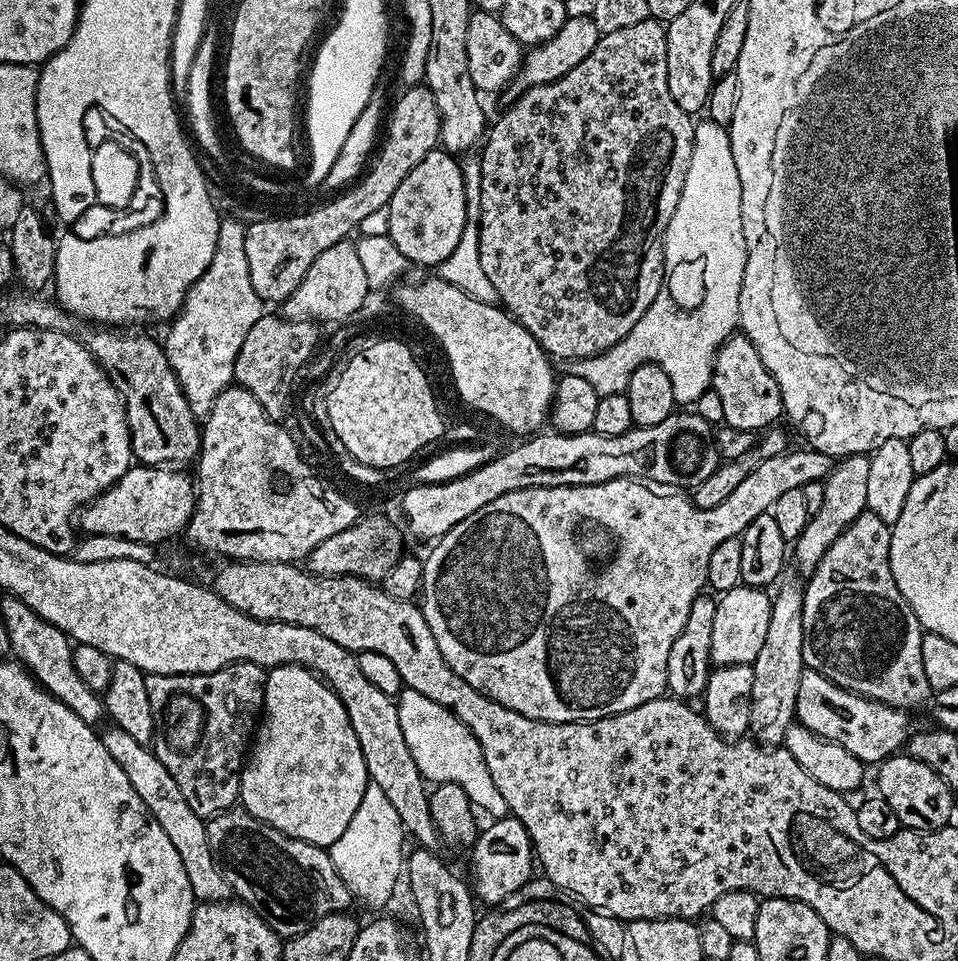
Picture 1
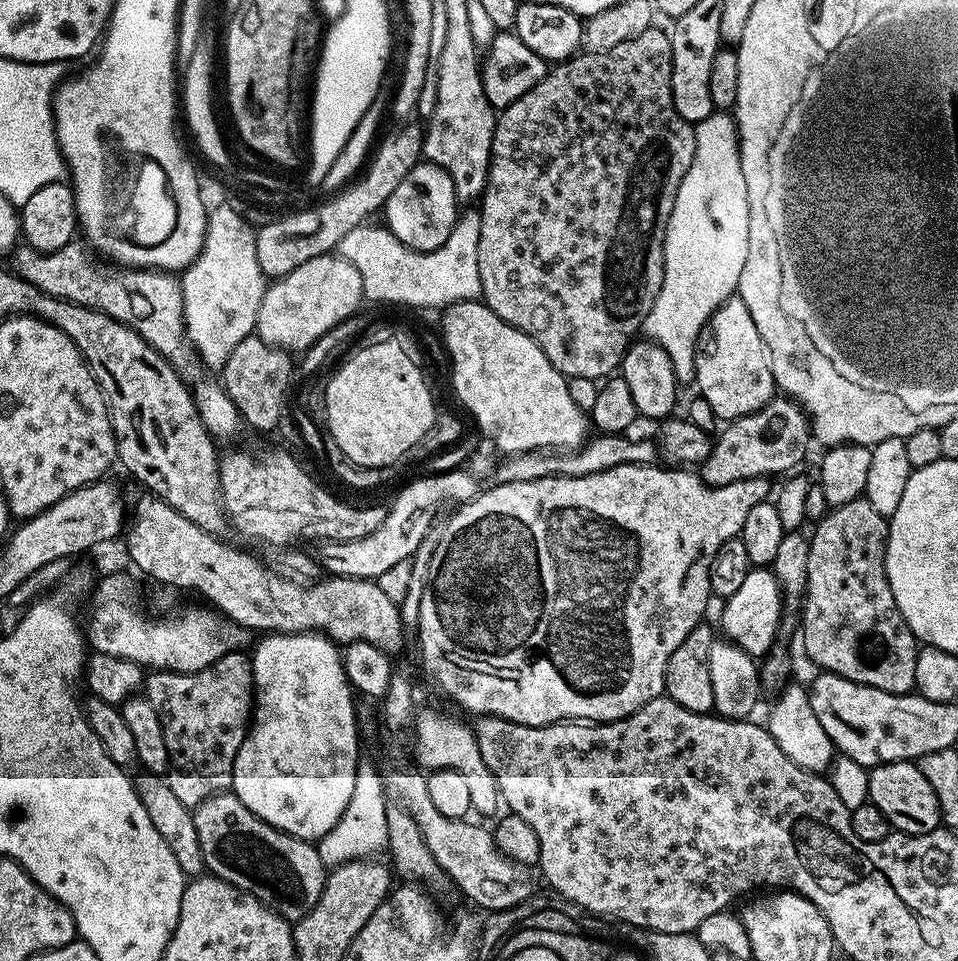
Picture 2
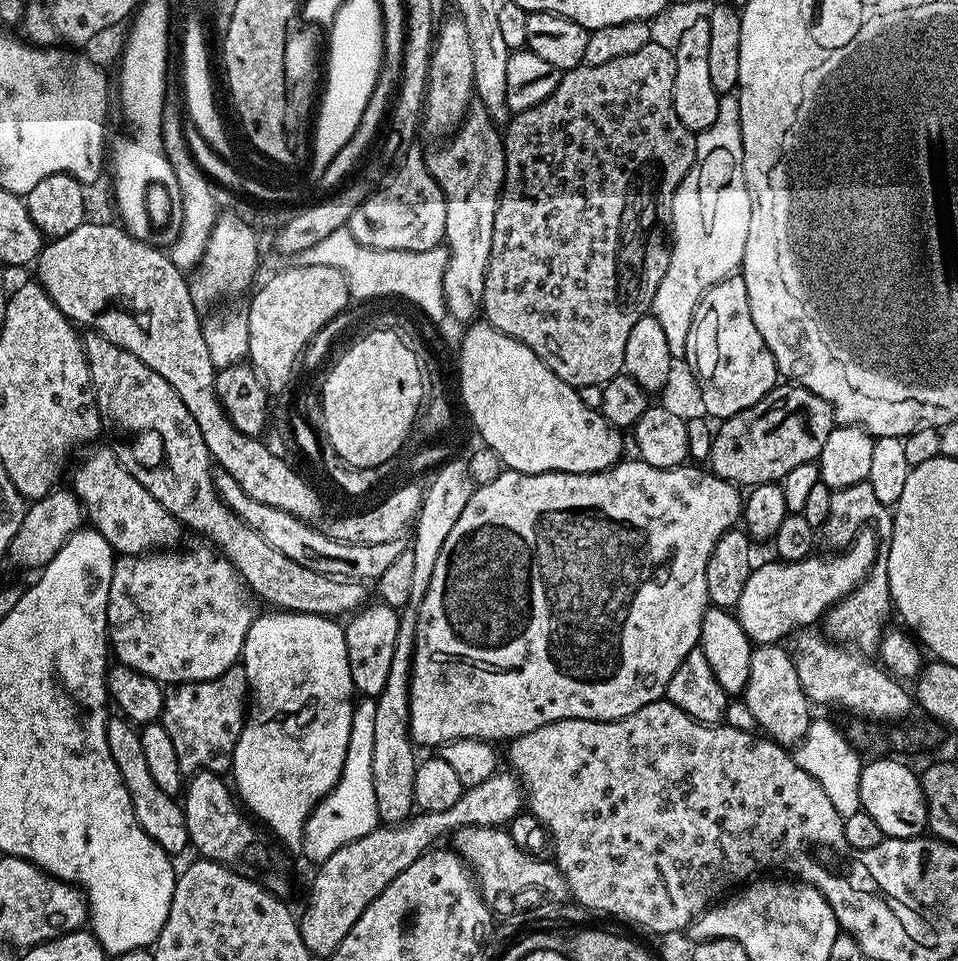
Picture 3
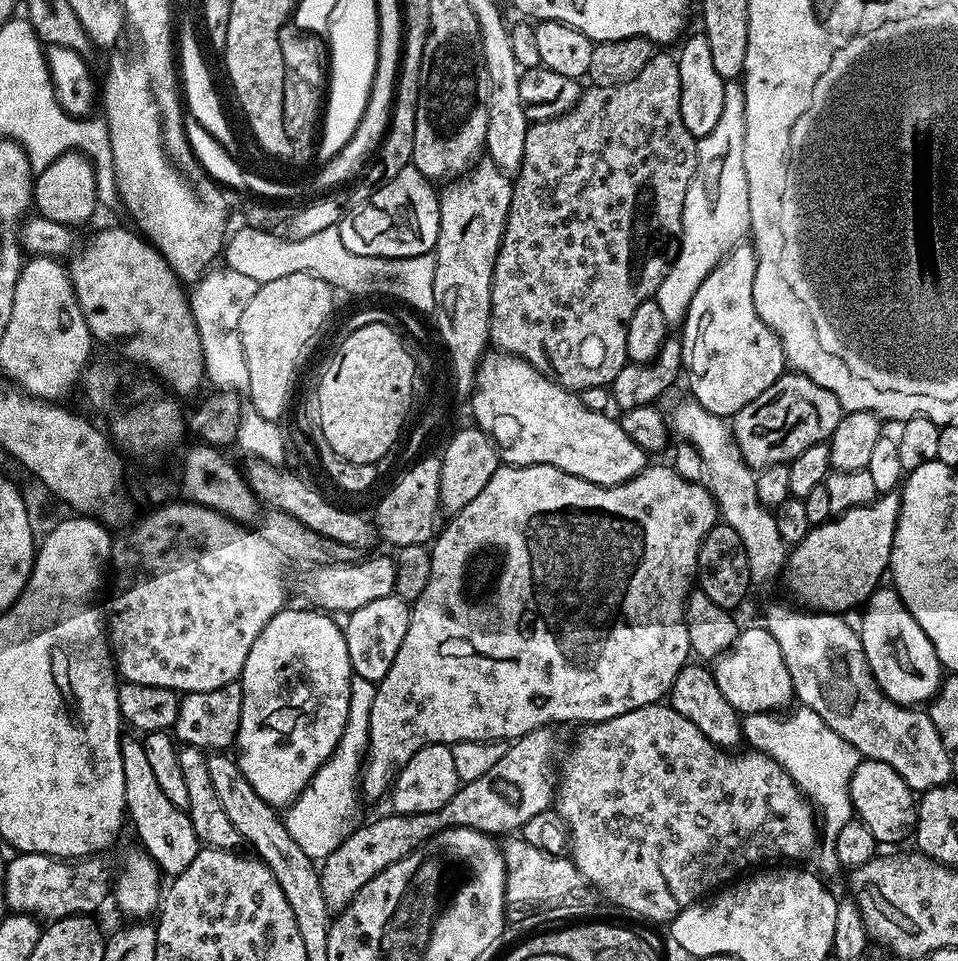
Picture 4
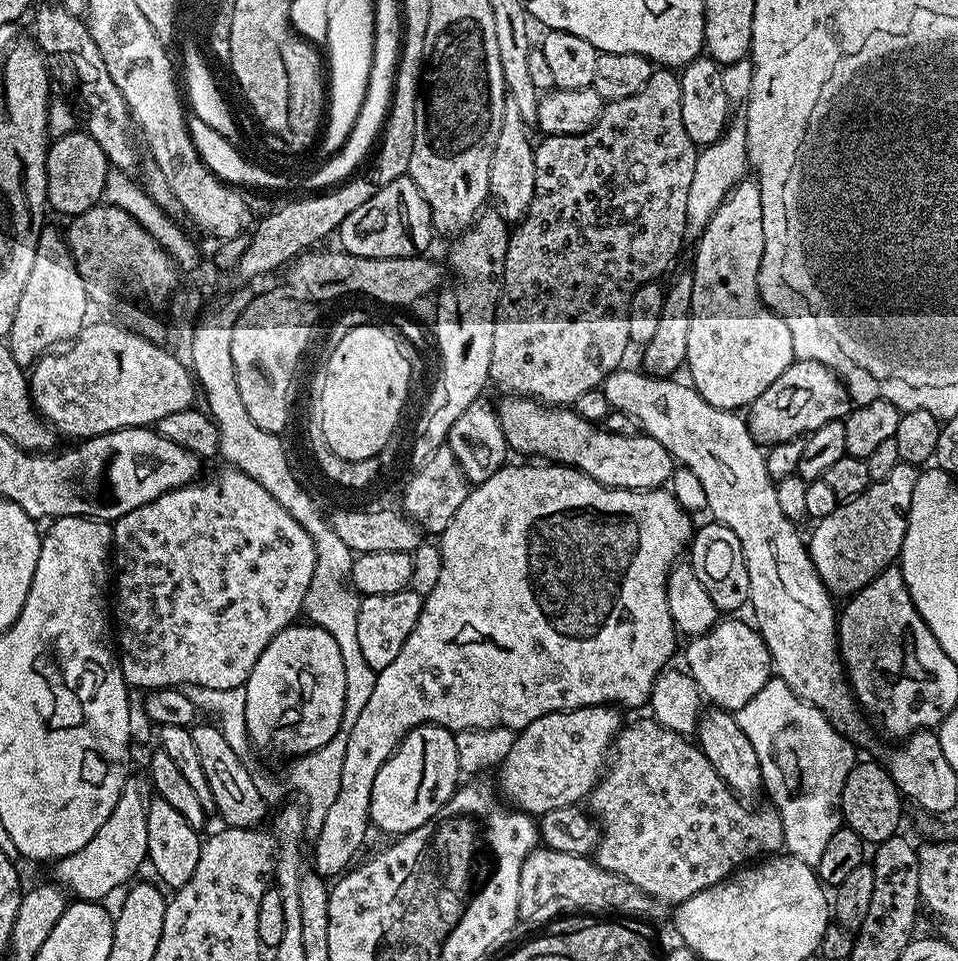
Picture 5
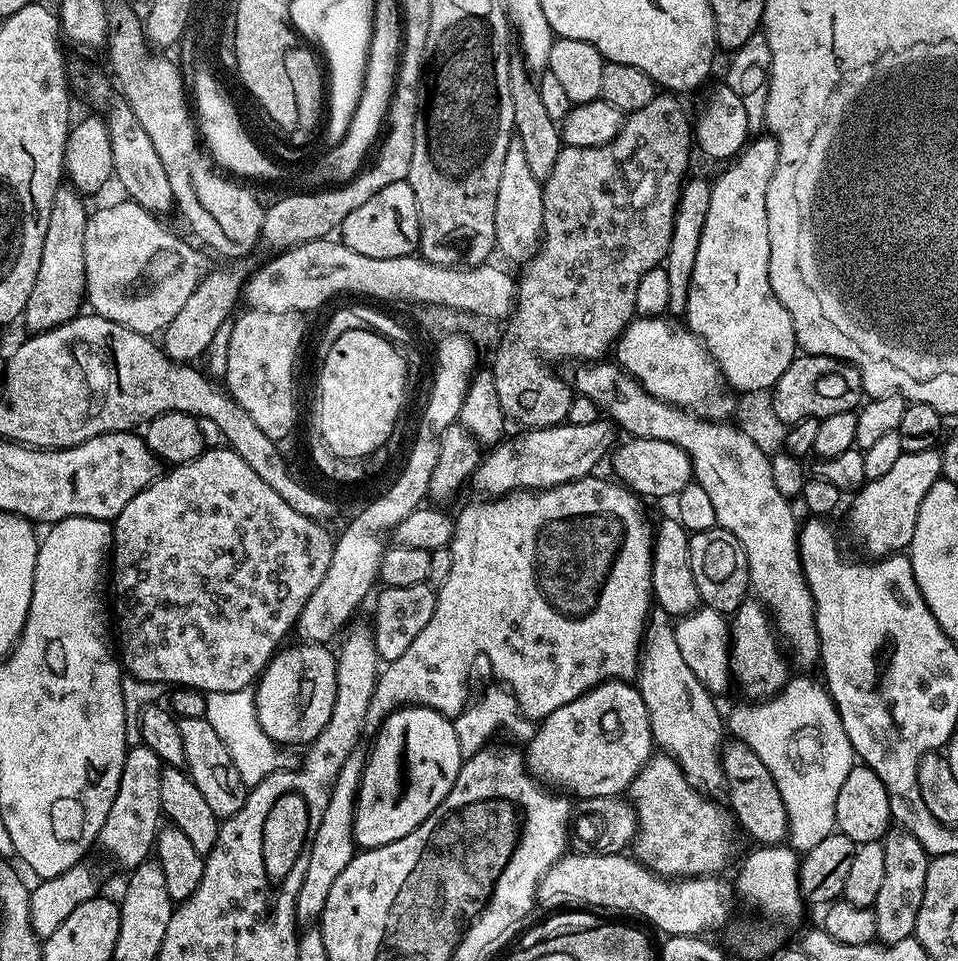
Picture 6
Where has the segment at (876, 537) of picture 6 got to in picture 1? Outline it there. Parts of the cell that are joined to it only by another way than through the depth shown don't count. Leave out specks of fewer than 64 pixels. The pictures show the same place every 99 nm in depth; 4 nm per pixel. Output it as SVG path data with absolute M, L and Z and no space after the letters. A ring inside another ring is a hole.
M741 586L719 593L714 610L714 630L710 637L710 658L713 665L725 668L753 664L769 629L773 597L763 588Z

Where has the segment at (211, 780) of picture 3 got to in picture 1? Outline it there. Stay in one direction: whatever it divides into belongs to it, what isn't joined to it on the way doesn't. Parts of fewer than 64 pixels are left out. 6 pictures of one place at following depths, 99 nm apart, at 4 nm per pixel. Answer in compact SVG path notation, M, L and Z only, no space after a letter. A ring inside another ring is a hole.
M233 806L225 812L219 812L207 821L207 825L206 838L210 842L210 854L214 854L216 865L224 869L224 877L228 879L235 899L254 909L262 918L262 922L266 922L266 926L270 926L270 930L274 930L281 938L297 936L304 932L309 919L308 908L313 912L313 917L319 918L347 909L347 904L353 903L354 897L336 873L331 855L317 844L288 836L285 832L263 824L243 806Z

